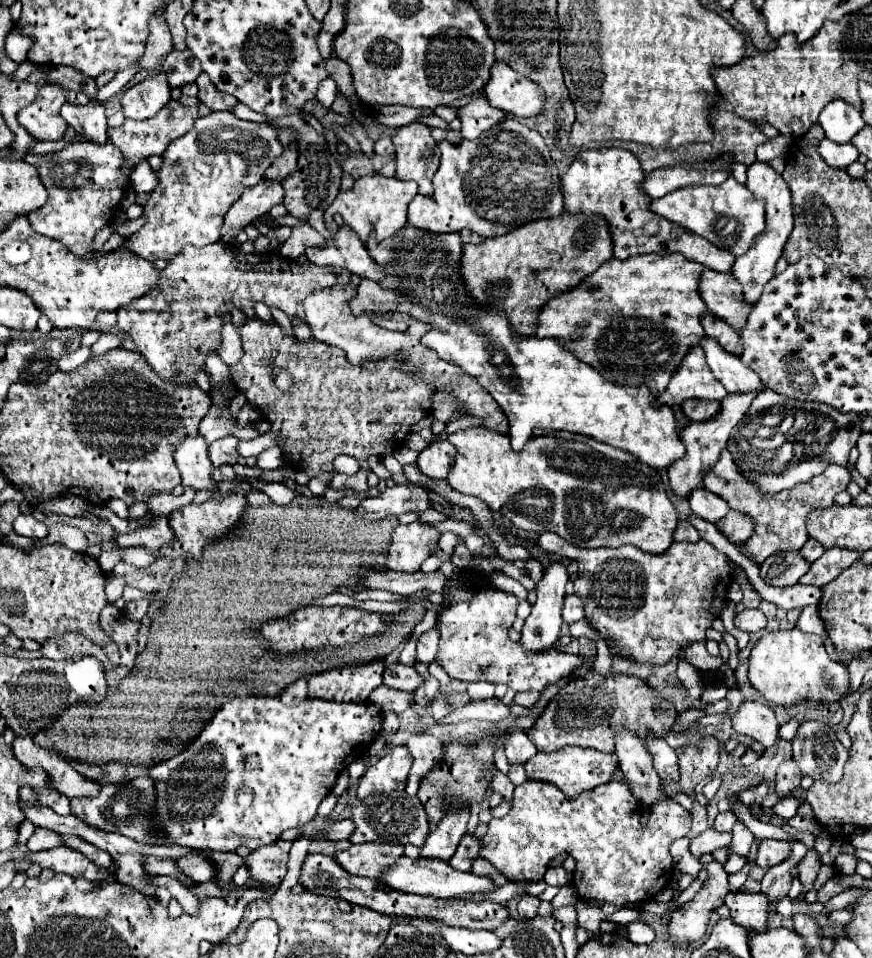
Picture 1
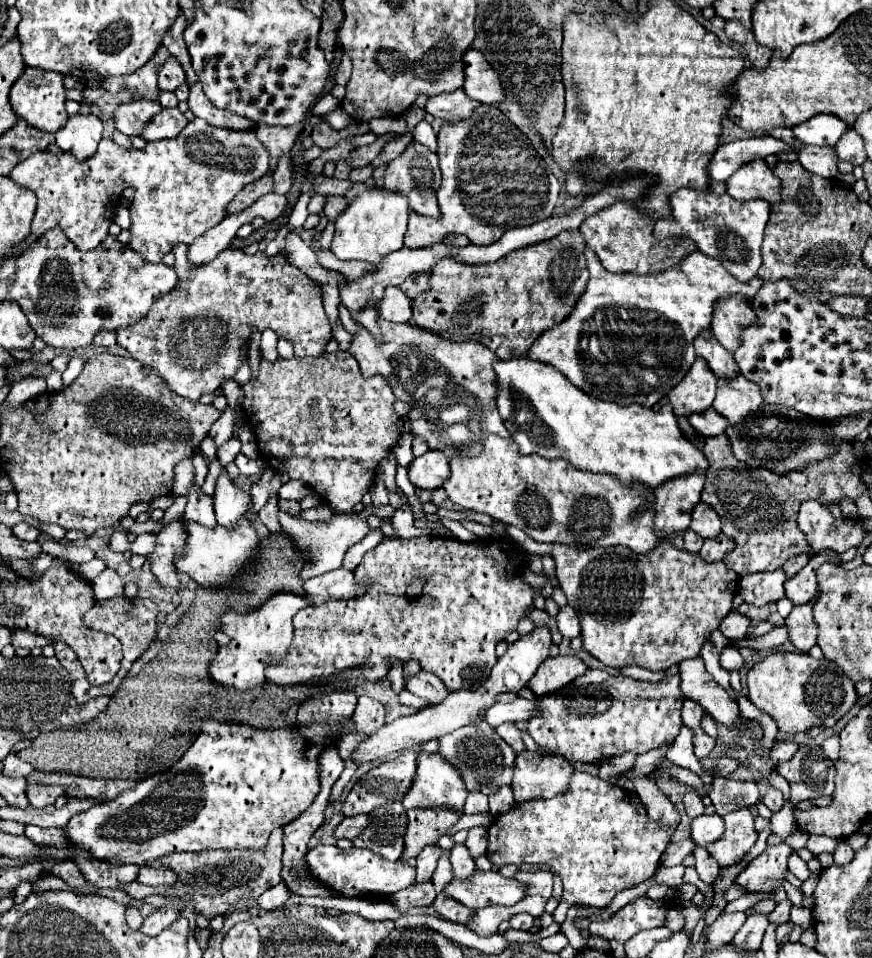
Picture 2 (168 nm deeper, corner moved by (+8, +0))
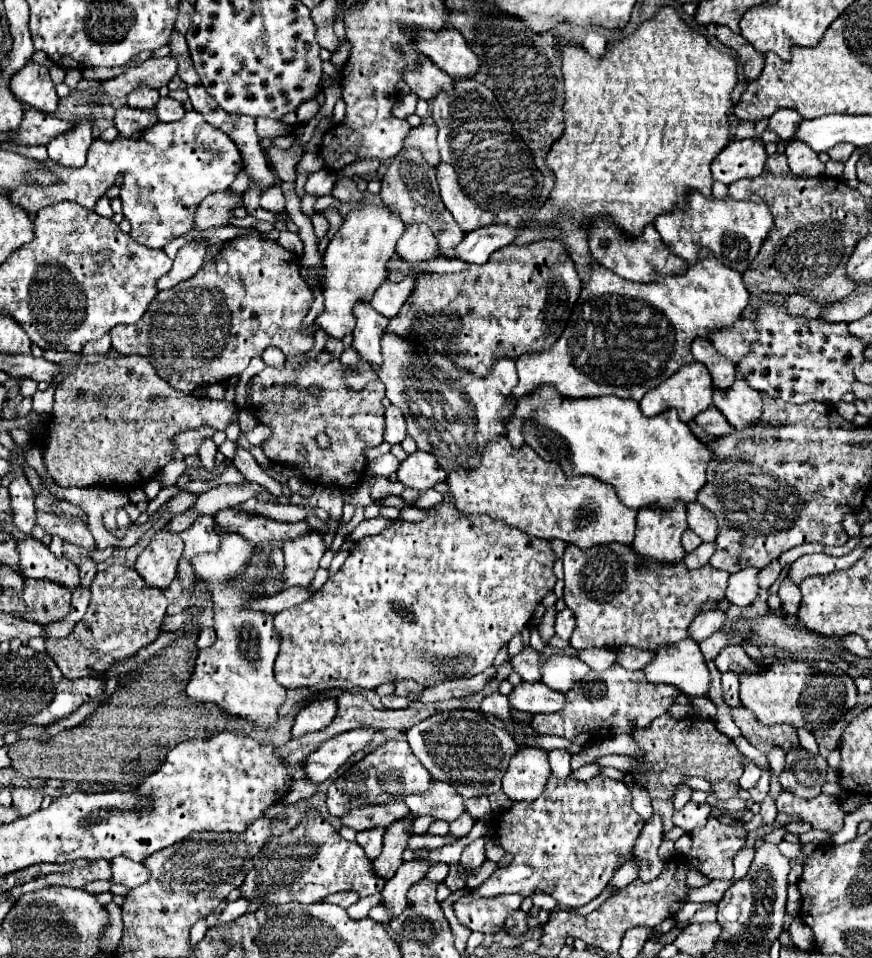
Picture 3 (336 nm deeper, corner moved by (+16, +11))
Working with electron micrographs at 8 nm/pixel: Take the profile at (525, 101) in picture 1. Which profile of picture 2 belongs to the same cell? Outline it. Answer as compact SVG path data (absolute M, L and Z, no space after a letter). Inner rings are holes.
M476 49L466 51L466 81L464 81L464 93L486 105L498 105L506 99L504 87L500 83L500 77L490 67L490 63L484 59L484 55Z

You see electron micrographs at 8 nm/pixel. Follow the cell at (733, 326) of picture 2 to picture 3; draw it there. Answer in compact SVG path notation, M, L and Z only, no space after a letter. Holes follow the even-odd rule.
M740 318L738 324L734 324L730 330L712 334L712 344L716 350L732 364L738 364L750 352L750 346L754 342L758 342L758 332L754 328L754 322L746 318Z

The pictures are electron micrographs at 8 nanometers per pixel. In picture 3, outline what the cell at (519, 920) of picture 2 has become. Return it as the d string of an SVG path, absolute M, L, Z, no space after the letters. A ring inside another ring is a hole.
M516 910L512 912L512 916L508 916L506 920L506 930L520 936L520 934L526 934L528 932L528 924L526 924L528 916L522 912L522 910Z

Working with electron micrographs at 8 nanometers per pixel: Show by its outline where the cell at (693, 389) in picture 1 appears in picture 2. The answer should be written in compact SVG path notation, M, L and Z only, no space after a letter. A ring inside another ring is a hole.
M698 357L686 377L660 401L670 403L674 415L690 415L708 409L716 395L716 375L710 371L704 357Z

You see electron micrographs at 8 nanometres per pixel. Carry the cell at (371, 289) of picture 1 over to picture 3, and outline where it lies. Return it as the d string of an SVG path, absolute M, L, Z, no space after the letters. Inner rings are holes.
M406 276L400 284L392 284L392 282L384 282L372 296L370 302L374 310L378 310L382 316L386 318L394 318L400 310L400 306L408 300L408 296L414 292L414 278Z

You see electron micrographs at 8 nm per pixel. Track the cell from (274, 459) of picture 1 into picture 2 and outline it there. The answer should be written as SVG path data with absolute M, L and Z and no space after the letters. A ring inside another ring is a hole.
M238 455L238 457L236 457L236 465L238 465L240 473L246 475L246 477L260 475L260 465L258 465L256 459L248 459L248 457L244 457L244 455Z

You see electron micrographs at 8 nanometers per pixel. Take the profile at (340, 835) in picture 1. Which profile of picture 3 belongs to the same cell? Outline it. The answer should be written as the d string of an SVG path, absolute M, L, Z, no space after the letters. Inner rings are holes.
M396 800L394 804L354 808L340 820L344 826L350 826L356 832L360 832L360 830L370 830L370 828L388 828L392 822L408 818L408 816L410 816L410 810L404 804L404 800Z

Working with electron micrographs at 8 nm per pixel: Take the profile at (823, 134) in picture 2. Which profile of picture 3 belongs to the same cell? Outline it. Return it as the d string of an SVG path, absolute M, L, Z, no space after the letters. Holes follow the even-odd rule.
M778 110L778 112L774 112L774 116L770 118L768 130L774 132L774 134L776 134L778 138L782 138L782 140L792 140L802 120L804 120L804 118L802 118L798 112Z

